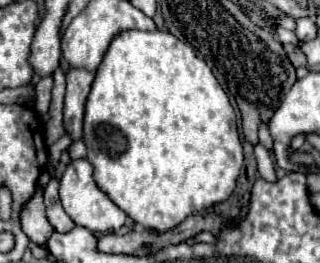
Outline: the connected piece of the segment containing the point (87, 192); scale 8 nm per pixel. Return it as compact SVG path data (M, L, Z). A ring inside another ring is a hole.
M75 159L67 165L63 177L61 177L61 187L59 187L59 197L63 203L63 209L67 211L67 215L75 221L75 225L83 225L89 231L99 231L99 233L115 233L119 229L123 229L127 215L107 197L107 193L103 193L95 179L93 179L93 165L87 159Z

